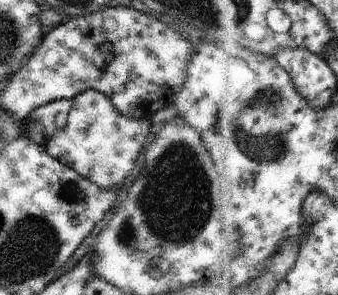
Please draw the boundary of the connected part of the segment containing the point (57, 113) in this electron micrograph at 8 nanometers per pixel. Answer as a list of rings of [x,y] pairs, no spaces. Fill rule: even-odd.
[[[56,100],[35,109],[22,120],[24,136],[41,146],[47,146],[57,131],[63,130],[71,112],[73,100]]]

